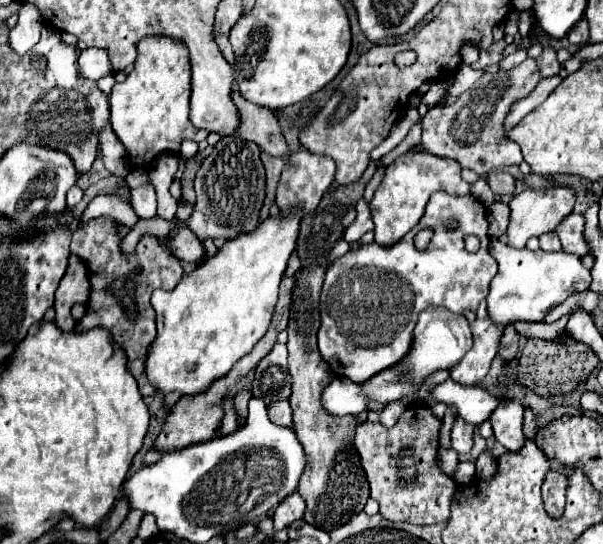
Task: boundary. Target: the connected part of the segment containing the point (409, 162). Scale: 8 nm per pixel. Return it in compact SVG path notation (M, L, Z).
M407 152L399 156L387 170L379 184L379 188L373 194L371 206L371 218L373 218L373 234L375 242L381 246L393 246L397 244L423 216L427 200L431 192L445 190L449 194L469 194L469 184L461 178L461 166L457 162L447 158L437 158L427 152Z

